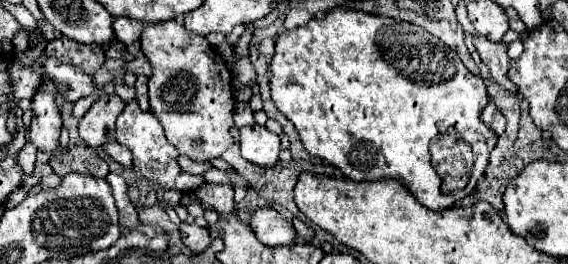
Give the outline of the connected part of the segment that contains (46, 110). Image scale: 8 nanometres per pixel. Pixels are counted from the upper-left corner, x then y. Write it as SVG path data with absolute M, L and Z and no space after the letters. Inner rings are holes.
M37 89L33 97L33 121L29 125L29 141L43 153L51 155L59 147L61 115L49 91Z

